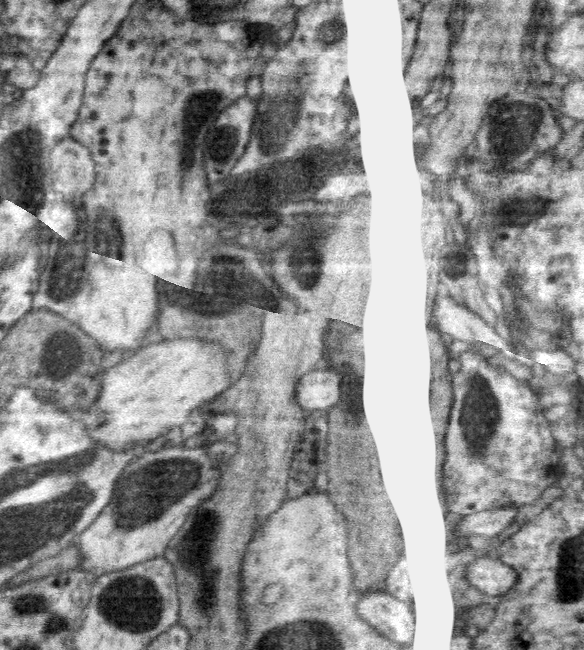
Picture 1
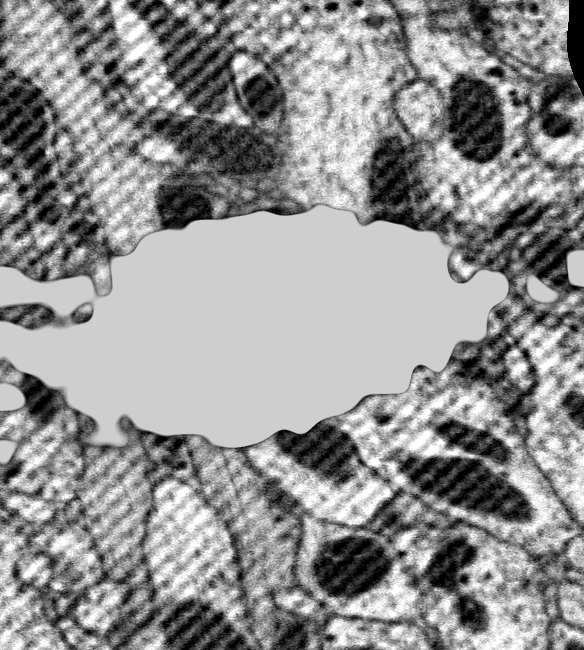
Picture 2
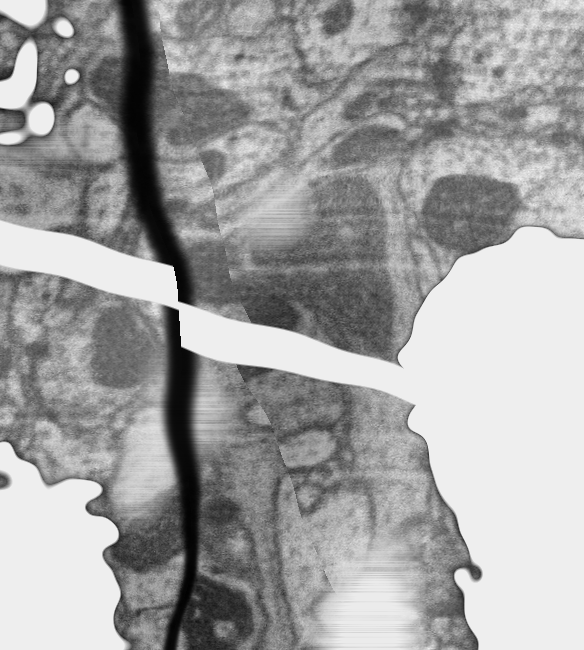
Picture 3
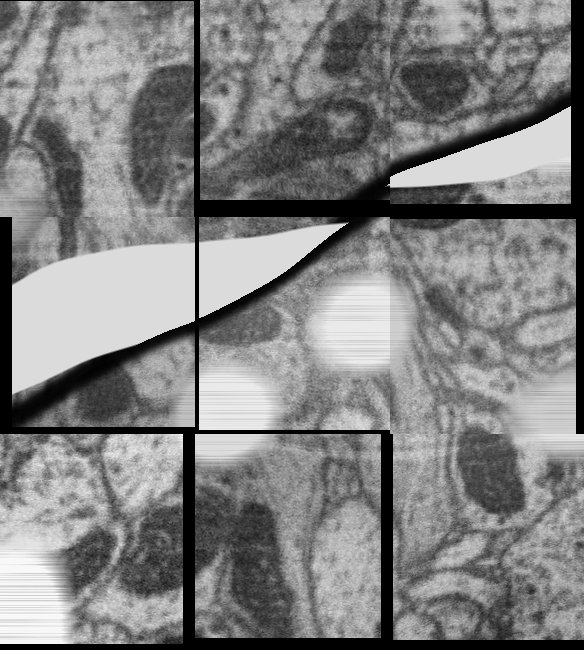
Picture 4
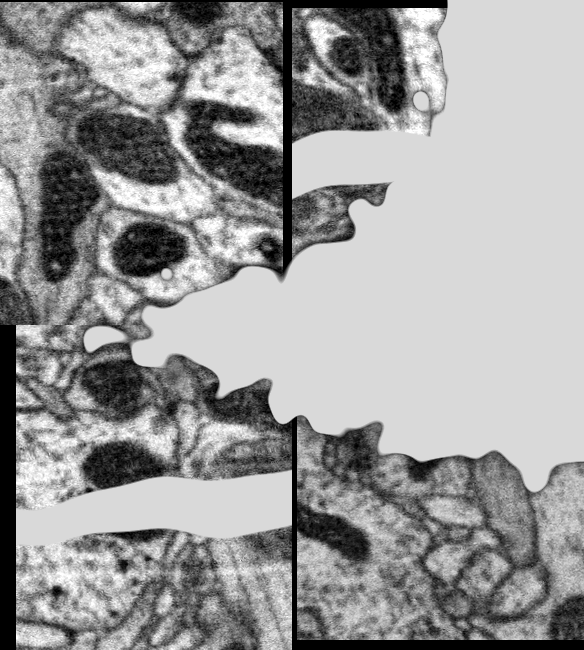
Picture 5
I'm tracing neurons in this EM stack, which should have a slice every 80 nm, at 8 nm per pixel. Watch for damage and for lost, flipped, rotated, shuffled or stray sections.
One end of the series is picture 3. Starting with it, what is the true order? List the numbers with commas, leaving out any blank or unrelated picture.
3, 4, 5, 1, 2

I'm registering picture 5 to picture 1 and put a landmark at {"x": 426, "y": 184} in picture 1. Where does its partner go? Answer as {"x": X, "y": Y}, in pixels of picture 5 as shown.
{"x": 215, "y": 435}

